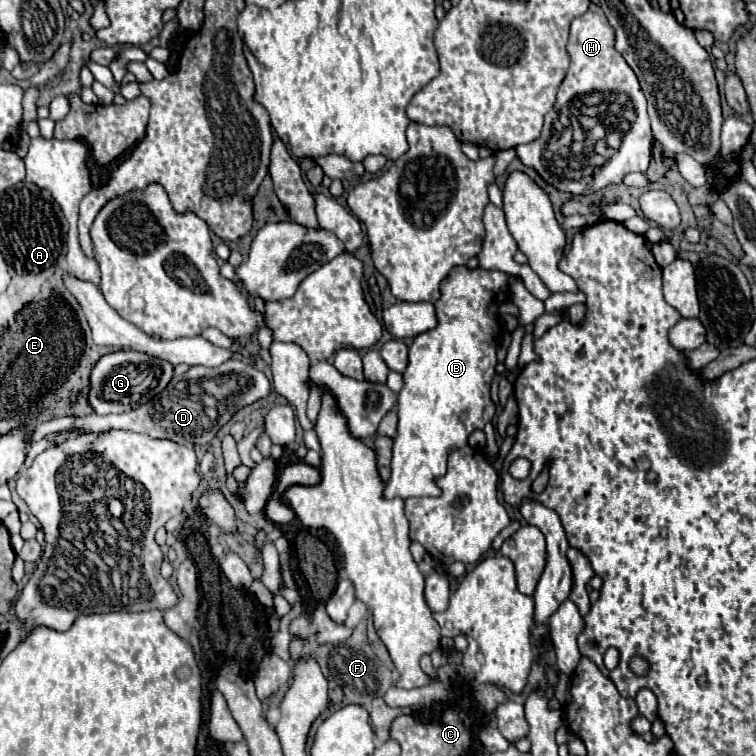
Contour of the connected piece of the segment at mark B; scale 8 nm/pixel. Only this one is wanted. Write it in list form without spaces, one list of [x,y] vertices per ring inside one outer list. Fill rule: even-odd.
[[[457,266],[441,282],[441,298],[435,302],[437,326],[429,332],[423,332],[413,338],[409,346],[409,362],[403,372],[405,386],[399,392],[399,426],[393,440],[393,458],[391,458],[391,478],[385,486],[387,498],[411,498],[411,496],[439,496],[441,490],[433,482],[437,476],[447,472],[447,456],[463,448],[473,430],[483,428],[495,414],[495,404],[491,402],[489,388],[495,376],[497,364],[497,344],[503,332],[499,306],[509,300],[509,274]],[[467,412],[465,422],[459,422],[459,414]]]

